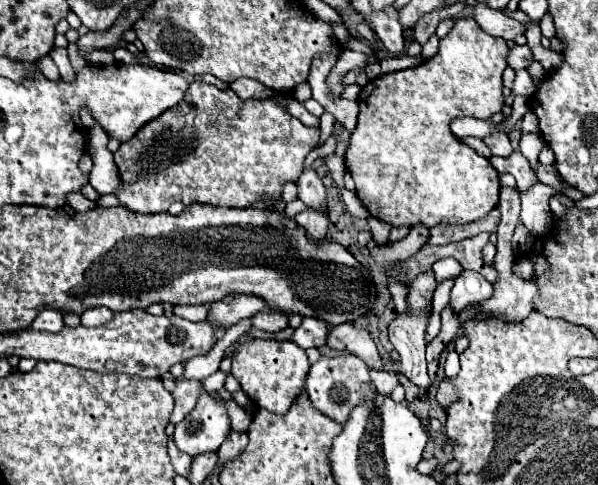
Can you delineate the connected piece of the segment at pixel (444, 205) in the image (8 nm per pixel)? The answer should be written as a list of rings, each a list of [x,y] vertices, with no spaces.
[[[460,18],[456,20],[452,32],[440,40],[440,50],[436,56],[424,60],[416,68],[370,80],[362,88],[358,96],[358,124],[352,132],[344,160],[356,182],[356,196],[366,206],[370,216],[392,226],[424,224],[426,228],[432,228],[438,224],[474,222],[486,216],[498,204],[500,182],[496,178],[496,170],[486,158],[476,154],[452,134],[450,122],[460,116],[486,120],[502,110],[502,72],[508,66],[506,54],[506,40],[486,34],[474,18]]]

